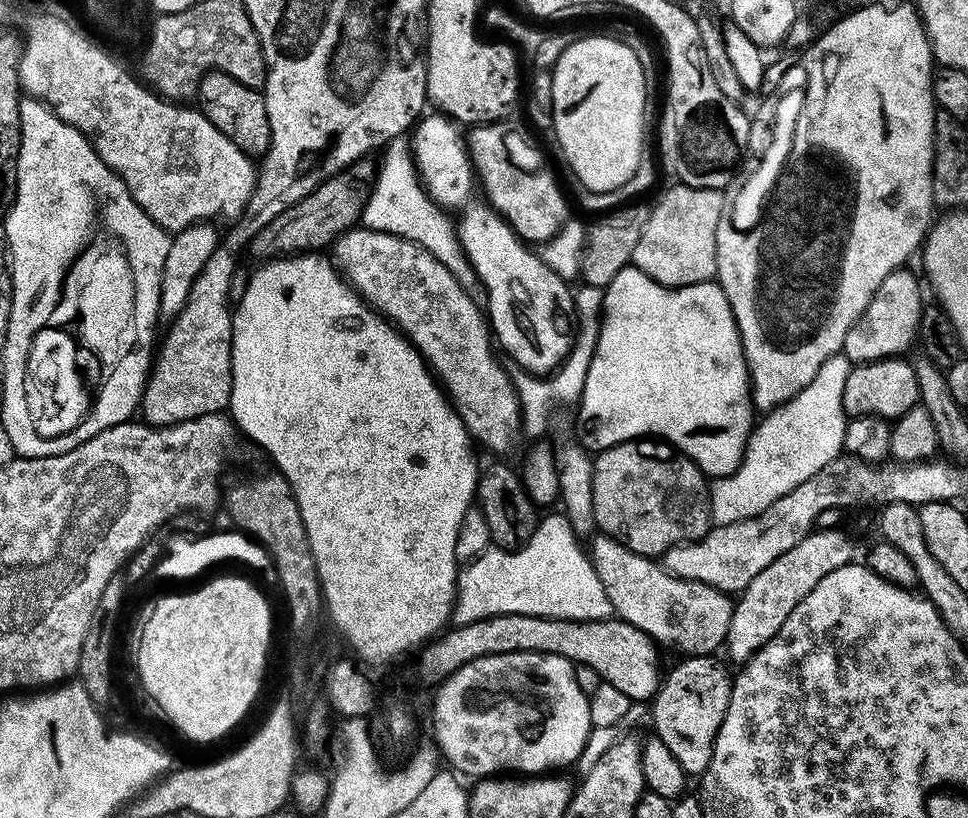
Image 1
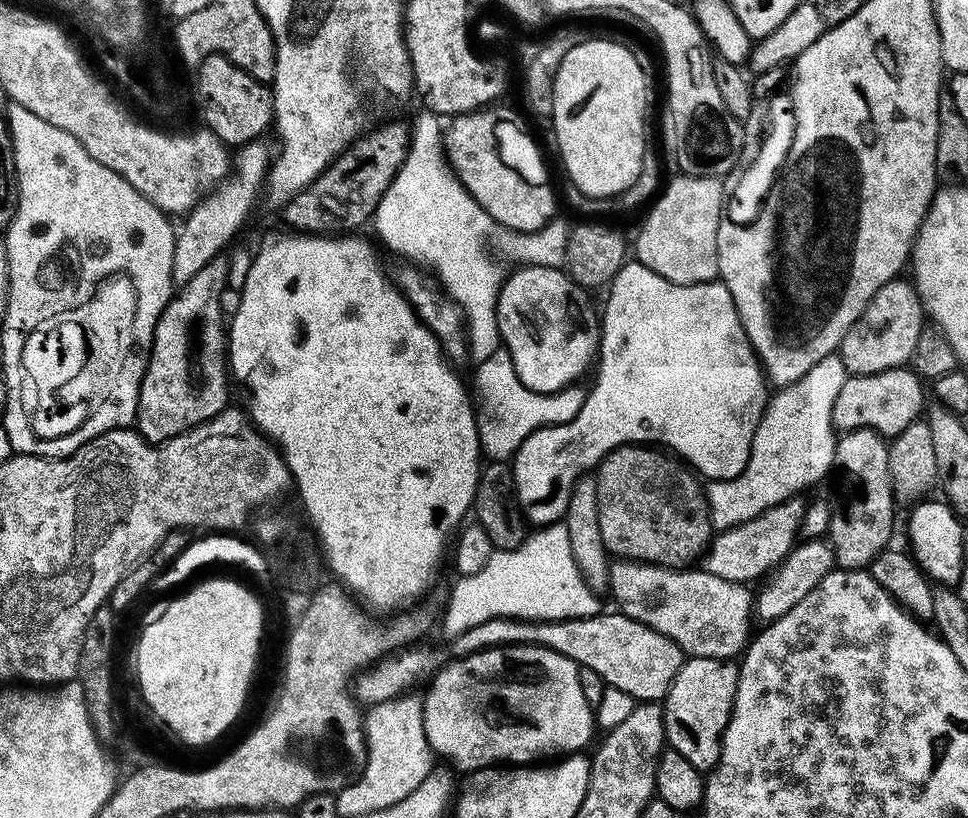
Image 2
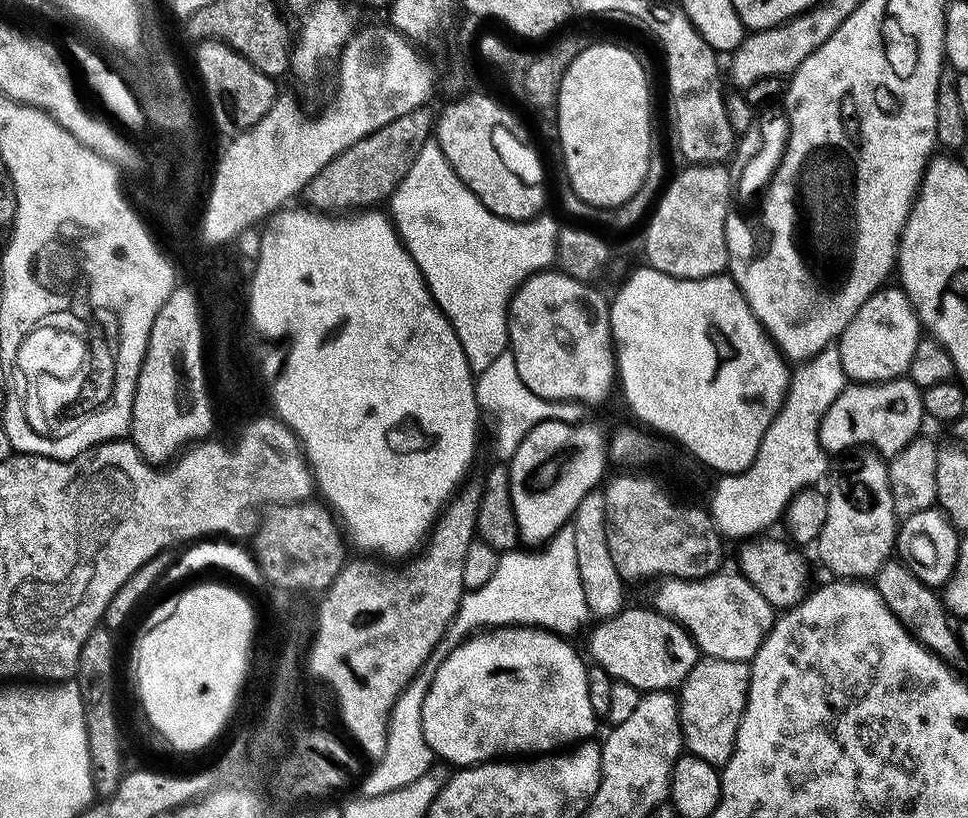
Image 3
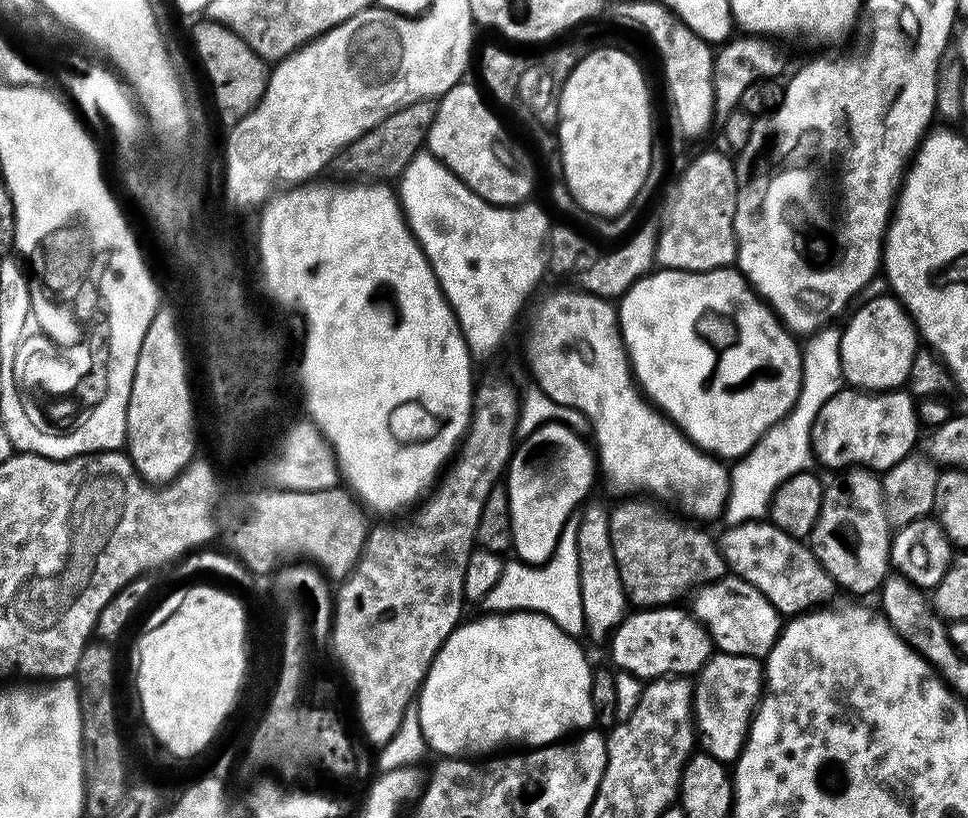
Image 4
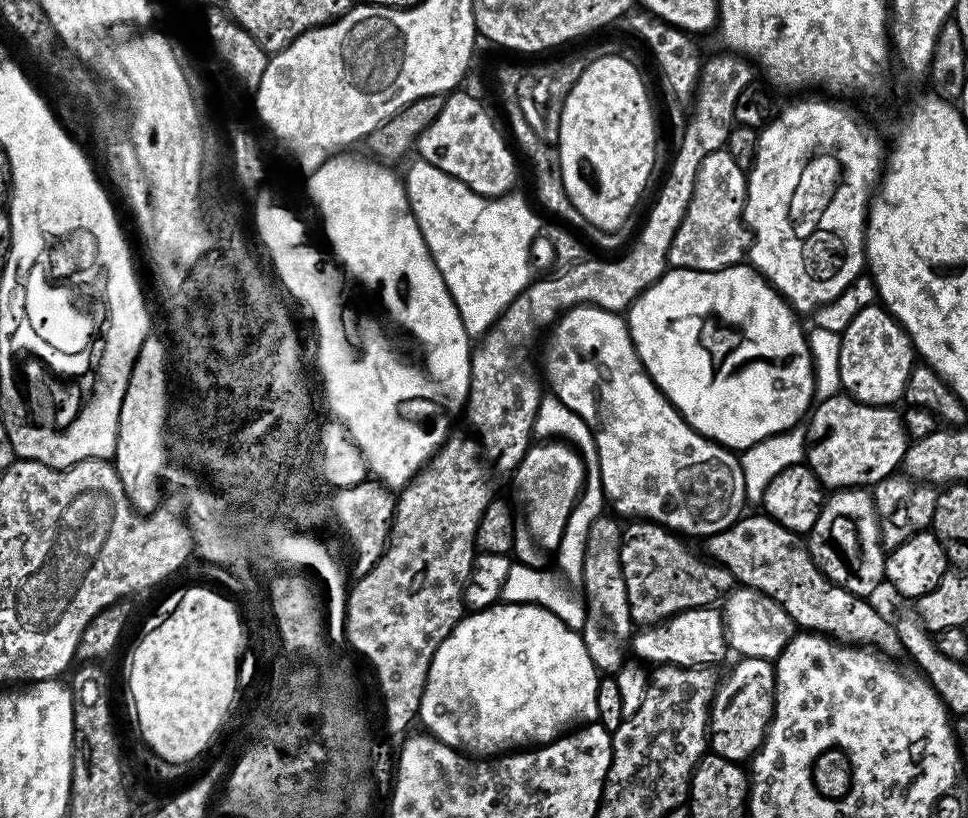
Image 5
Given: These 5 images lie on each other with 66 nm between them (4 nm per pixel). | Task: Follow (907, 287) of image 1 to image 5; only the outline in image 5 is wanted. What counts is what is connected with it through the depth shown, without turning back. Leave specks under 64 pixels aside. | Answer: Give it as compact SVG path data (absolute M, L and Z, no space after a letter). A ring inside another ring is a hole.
M868 304L865 308L858 309L853 314L852 321L842 328L840 387L861 404L892 406L897 403L895 400L905 399L908 379L918 356L913 349L911 336L899 320L887 307L876 304Z

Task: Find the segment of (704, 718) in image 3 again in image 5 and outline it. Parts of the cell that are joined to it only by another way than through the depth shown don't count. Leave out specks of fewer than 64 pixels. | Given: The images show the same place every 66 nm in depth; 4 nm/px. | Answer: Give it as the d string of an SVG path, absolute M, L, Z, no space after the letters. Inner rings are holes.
M737 659L737 664L719 681L710 705L710 748L713 753L727 760L751 761L756 751L764 745L771 717L771 703L763 702L773 693L776 670L771 660Z

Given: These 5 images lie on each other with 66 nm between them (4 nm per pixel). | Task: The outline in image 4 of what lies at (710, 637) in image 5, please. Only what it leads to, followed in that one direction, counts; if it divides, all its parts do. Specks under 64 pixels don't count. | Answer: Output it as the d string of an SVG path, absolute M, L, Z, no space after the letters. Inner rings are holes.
M665 606L663 608L642 608L632 610L625 615L624 621L618 625L610 637L612 644L612 660L621 673L635 677L641 682L659 680L661 678L688 678L699 673L713 655L714 645L704 625L692 615L691 611L680 609L680 606Z

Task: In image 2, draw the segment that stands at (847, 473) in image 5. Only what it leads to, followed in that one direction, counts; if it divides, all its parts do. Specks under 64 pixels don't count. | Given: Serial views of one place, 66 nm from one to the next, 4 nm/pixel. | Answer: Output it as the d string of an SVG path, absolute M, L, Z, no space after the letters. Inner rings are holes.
M911 367L891 368L869 376L849 375L834 402L832 423L837 429L872 428L879 436L894 438L914 421L921 419L926 408L921 377Z

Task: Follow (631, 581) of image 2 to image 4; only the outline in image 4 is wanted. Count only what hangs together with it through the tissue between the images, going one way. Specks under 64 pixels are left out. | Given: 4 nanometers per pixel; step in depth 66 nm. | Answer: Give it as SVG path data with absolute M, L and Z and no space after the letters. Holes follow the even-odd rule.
M731 574L713 584L705 584L691 597L690 611L708 632L719 651L763 658L780 635L782 617L776 607L750 582Z

